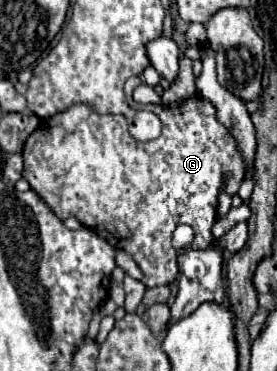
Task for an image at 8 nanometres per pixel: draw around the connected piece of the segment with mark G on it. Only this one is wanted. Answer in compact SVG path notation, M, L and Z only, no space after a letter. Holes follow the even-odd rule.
M133 76L125 84L125 96L131 108L151 110L163 122L163 132L153 142L137 142L127 130L125 116L101 116L95 114L91 106L77 104L69 110L51 116L39 124L39 128L23 144L23 178L29 182L31 190L57 214L57 218L67 220L75 216L107 240L113 248L121 248L131 254L135 264L143 272L143 282L147 288L171 284L177 274L177 258L181 250L171 246L171 234L179 224L189 224L195 230L195 240L189 246L191 250L207 250L213 244L211 228L217 218L219 192L237 194L245 166L243 158L237 152L237 142L231 138L229 130L217 122L213 104L203 98L191 98L179 108L161 108L157 104L139 104L133 100L133 90L139 86L139 76ZM159 154L161 160L153 162L153 156Z

